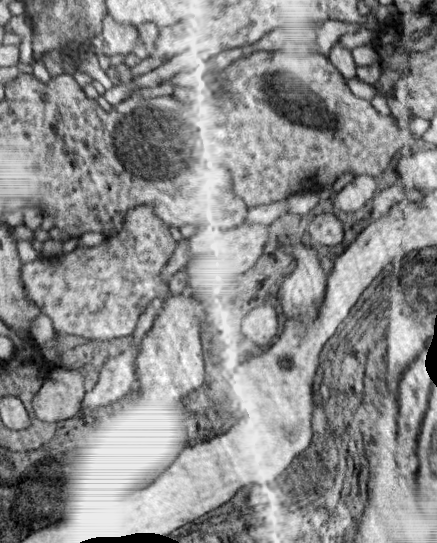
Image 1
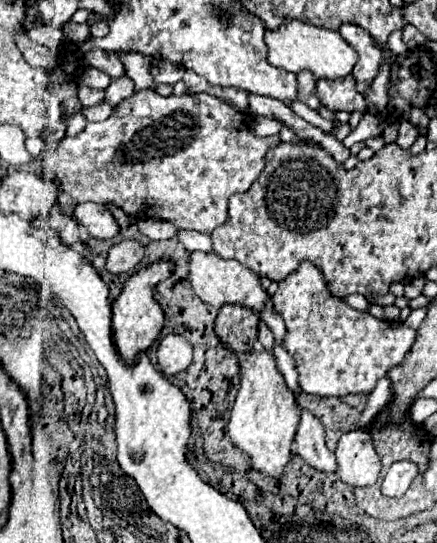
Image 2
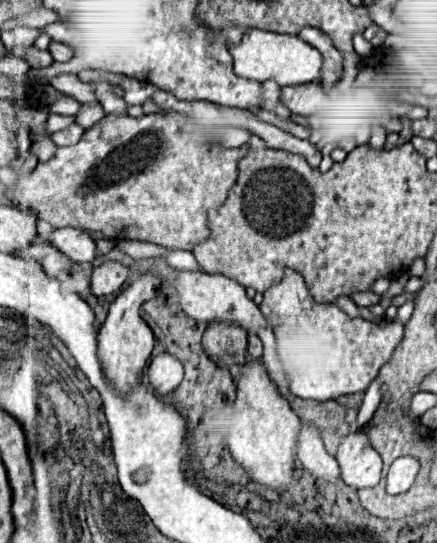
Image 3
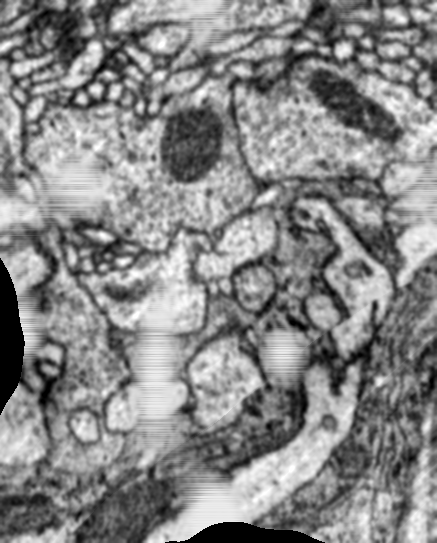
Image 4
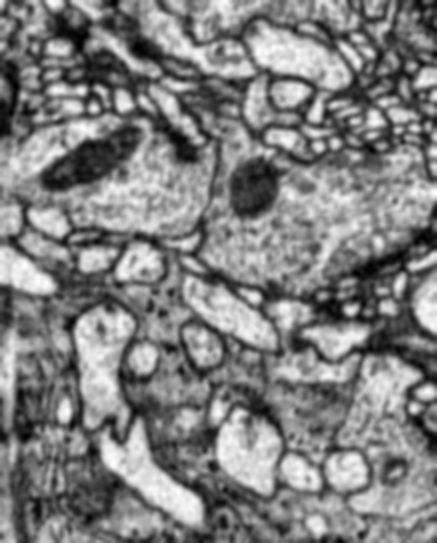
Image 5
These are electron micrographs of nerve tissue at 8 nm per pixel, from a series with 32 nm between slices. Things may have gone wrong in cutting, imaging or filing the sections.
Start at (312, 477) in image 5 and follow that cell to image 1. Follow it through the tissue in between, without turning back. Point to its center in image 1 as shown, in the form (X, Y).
(117, 377)

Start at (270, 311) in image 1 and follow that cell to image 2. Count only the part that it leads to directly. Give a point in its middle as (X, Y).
(175, 354)

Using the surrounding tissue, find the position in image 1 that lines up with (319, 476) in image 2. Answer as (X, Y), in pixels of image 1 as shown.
(99, 414)

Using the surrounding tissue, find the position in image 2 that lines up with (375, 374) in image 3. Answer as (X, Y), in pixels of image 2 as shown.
(382, 375)

